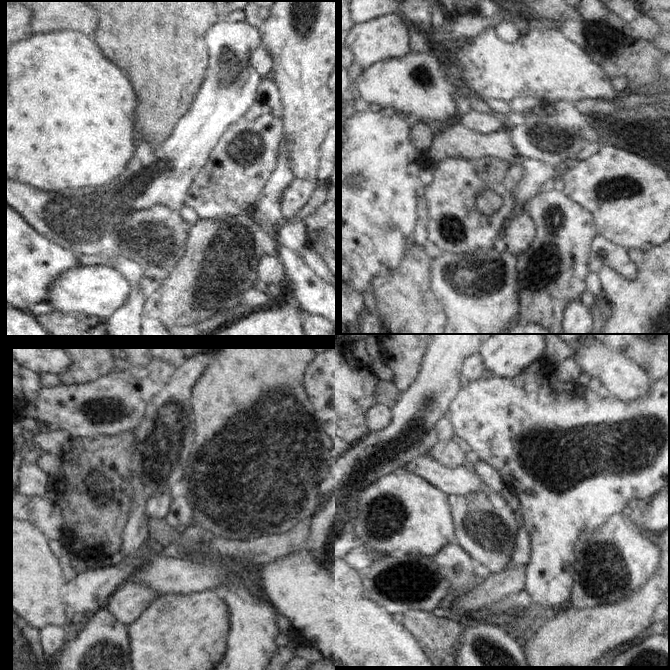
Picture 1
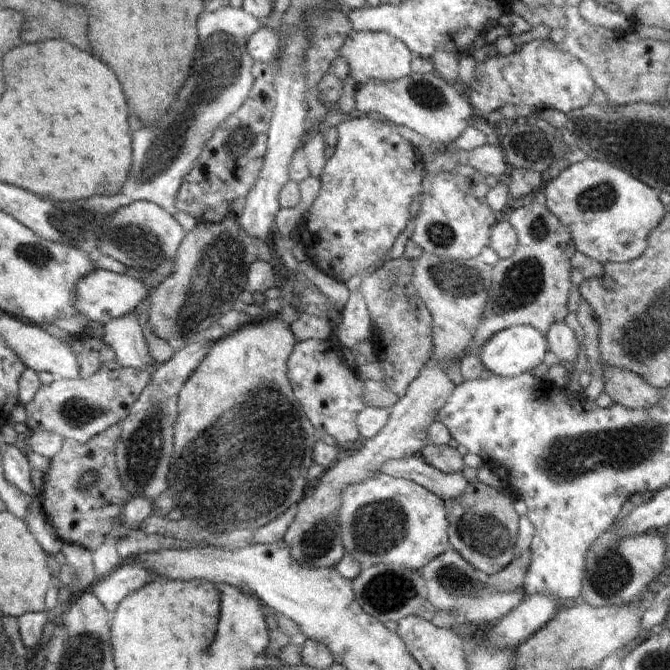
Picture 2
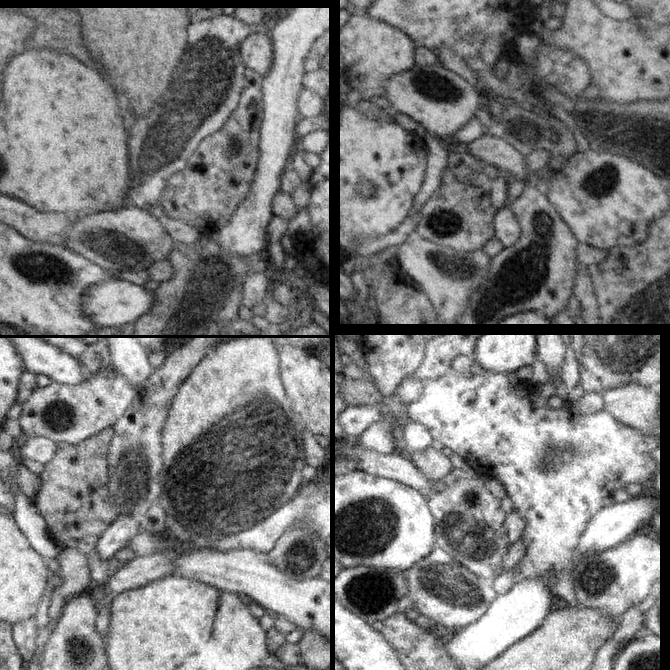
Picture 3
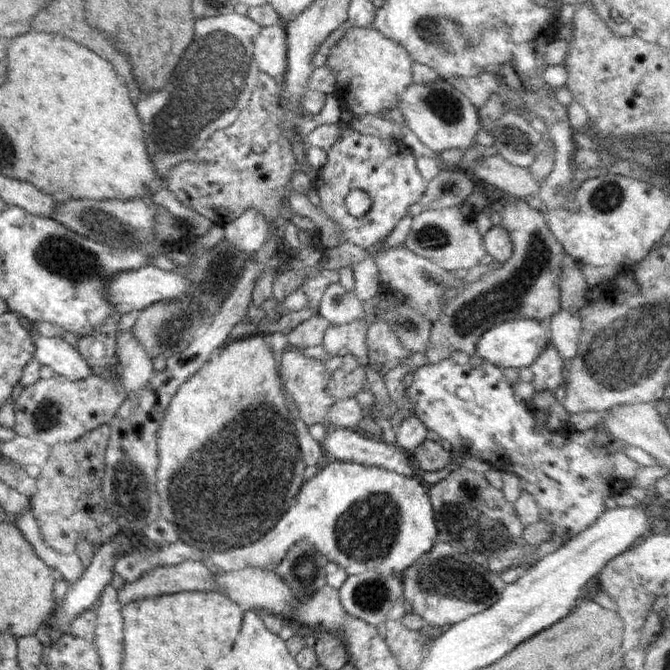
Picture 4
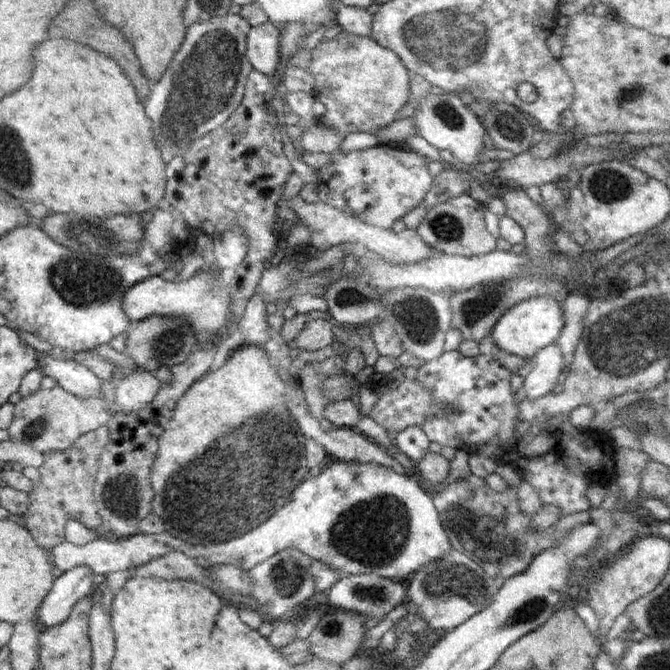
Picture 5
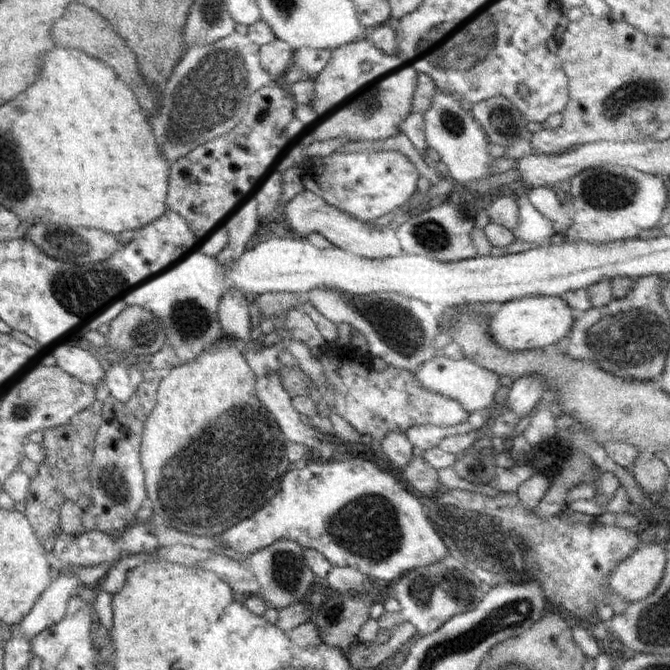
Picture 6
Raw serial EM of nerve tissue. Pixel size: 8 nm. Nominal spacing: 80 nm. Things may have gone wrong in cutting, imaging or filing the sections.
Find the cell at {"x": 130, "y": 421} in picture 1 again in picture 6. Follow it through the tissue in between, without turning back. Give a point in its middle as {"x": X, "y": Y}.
{"x": 46, "y": 397}

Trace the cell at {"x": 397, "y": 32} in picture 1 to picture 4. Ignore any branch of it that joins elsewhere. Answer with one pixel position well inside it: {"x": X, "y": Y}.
{"x": 370, "y": 74}

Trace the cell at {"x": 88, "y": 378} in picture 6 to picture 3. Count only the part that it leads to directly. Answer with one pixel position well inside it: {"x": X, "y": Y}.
{"x": 39, "y": 358}

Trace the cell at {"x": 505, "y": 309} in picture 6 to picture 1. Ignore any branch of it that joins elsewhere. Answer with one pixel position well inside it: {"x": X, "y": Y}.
{"x": 509, "y": 351}

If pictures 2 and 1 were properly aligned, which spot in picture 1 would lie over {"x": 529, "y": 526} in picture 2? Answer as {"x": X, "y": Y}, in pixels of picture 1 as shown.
{"x": 526, "y": 526}

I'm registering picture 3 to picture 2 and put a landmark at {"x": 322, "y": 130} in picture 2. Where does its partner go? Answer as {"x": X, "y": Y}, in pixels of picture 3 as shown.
{"x": 315, "y": 138}

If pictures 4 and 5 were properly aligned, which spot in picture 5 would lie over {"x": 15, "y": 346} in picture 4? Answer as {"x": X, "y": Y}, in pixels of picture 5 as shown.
{"x": 15, "y": 359}

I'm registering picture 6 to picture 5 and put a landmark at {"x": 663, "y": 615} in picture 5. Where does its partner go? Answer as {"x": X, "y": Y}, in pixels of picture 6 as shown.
{"x": 655, "y": 623}

